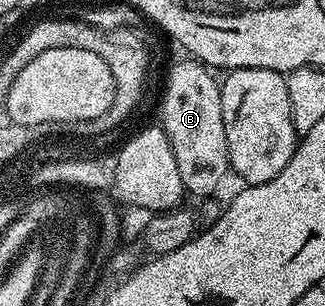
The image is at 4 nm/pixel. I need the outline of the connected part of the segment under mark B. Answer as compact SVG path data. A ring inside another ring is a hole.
M185 58L185 59L186 60L176 61L175 64L171 66L170 73L168 73L166 76L166 89L164 89L162 92L162 121L160 121L160 127L161 127L162 131L165 132L166 137L168 138L168 142L172 146L172 154L176 154L176 167L180 169L180 178L182 179L183 189L185 189L185 191L187 193L189 193L189 195L191 192L191 194L194 196L210 196L213 194L214 191L217 190L218 187L221 186L222 179L225 178L226 172L227 172L227 176L228 176L228 169L230 168L230 159L228 158L228 142L224 138L224 114L222 113L222 107L220 106L220 94L222 93L222 90L221 90L219 81L216 79L215 73L213 71L211 71L211 69L209 67L207 67L207 65L205 65L205 64L203 64L203 63L193 59L193 58Z

